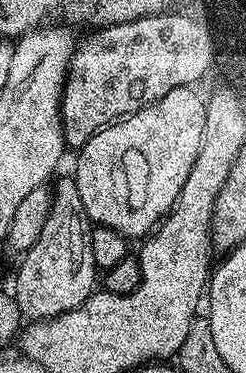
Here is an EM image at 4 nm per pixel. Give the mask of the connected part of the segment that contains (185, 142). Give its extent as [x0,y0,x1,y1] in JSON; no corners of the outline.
[73,86,207,238]

